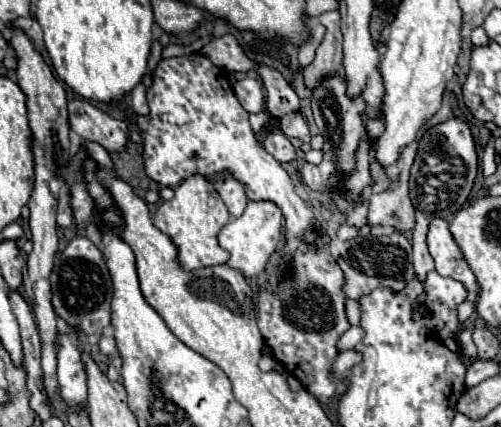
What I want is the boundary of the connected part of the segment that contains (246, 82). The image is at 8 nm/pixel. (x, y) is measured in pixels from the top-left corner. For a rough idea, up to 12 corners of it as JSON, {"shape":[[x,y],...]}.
{"shape":[[257,78],[237,80],[235,96],[249,114],[265,110]]}

